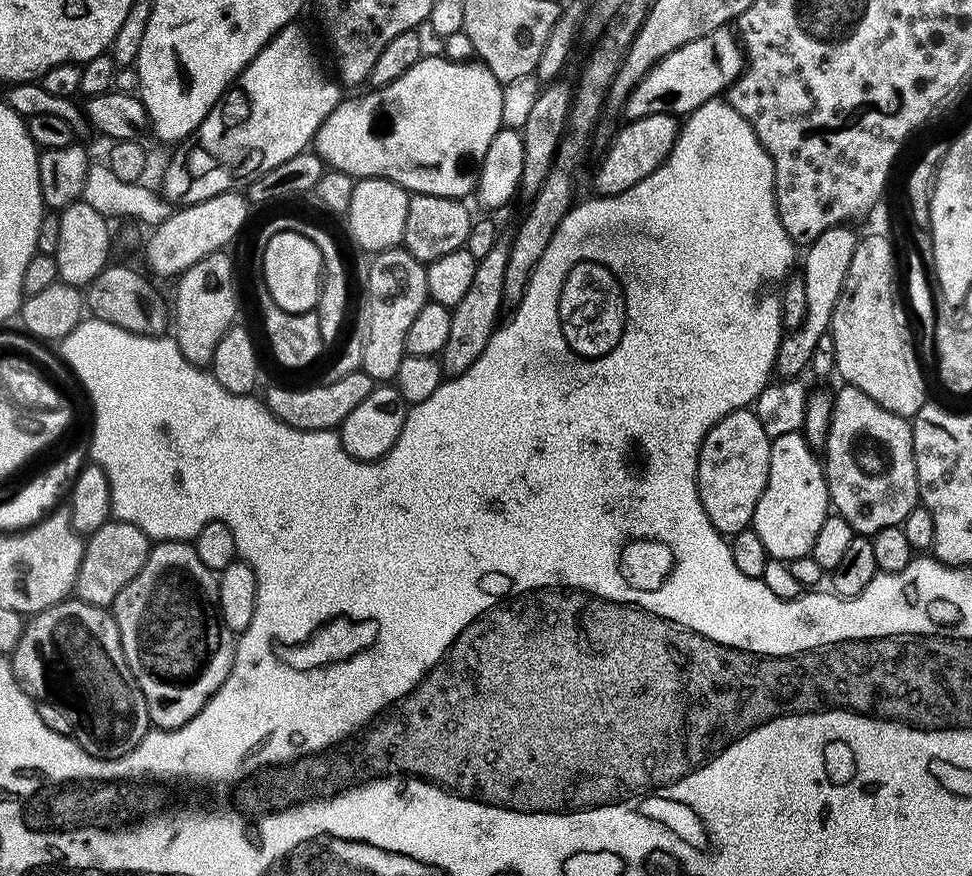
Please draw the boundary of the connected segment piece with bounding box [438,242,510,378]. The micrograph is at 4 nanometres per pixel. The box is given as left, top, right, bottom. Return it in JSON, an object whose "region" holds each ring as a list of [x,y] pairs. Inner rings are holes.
{"region":[[[499,242],[486,254],[486,258],[477,260],[474,278],[462,302],[454,306],[450,318],[450,335],[446,338],[446,346],[439,354],[440,365],[444,367],[445,377],[461,376],[478,358],[482,358],[482,350],[486,350],[486,342],[490,342],[501,323],[500,308],[505,307],[502,294],[502,282],[506,282],[506,262],[508,261],[509,245]]]}

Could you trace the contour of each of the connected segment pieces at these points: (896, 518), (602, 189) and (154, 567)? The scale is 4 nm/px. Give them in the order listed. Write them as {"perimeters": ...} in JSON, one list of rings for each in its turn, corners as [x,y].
{"perimeters":[[[[844,384],[841,387],[841,392],[838,391],[834,396],[834,407],[832,410],[832,425],[830,426],[830,434],[828,435],[828,441],[824,444],[822,449],[822,463],[824,465],[824,476],[828,480],[828,498],[831,504],[831,507],[834,509],[835,515],[841,516],[842,518],[846,518],[846,522],[850,522],[850,526],[852,527],[853,533],[866,536],[871,538],[878,530],[882,530],[886,526],[900,526],[903,525],[904,519],[906,518],[906,514],[910,514],[910,510],[914,510],[918,507],[918,501],[920,498],[920,491],[918,490],[918,478],[916,477],[916,467],[914,466],[914,446],[912,445],[912,425],[909,423],[905,417],[899,416],[898,414],[894,414],[890,410],[886,410],[882,406],[878,406],[878,402],[874,402],[874,398],[870,398],[870,394],[862,394],[862,390],[858,390],[852,384]]],[[[655,112],[646,118],[627,121],[625,125],[617,129],[616,135],[601,155],[603,158],[594,174],[595,191],[599,195],[617,196],[630,186],[637,185],[643,178],[649,177],[676,144],[680,122],[667,112]]],[[[162,540],[148,550],[146,566],[122,586],[118,598],[110,606],[118,626],[126,662],[146,698],[149,721],[157,729],[181,728],[206,706],[206,702],[219,690],[232,669],[234,636],[220,621],[218,602],[218,576],[198,558],[195,543],[186,540]]]]}

